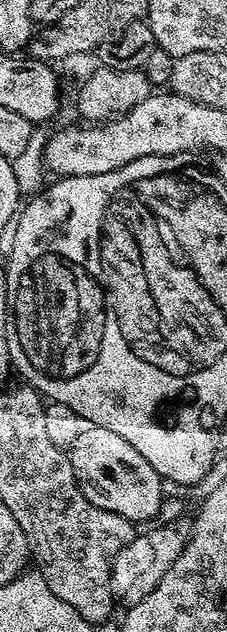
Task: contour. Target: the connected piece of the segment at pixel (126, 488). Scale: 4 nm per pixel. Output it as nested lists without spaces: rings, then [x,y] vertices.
[[[87,426],[68,454],[71,470],[75,470],[75,482],[87,502],[134,522],[152,521],[156,517],[163,501],[163,481],[131,442],[119,438],[119,434],[111,434],[111,430]]]

